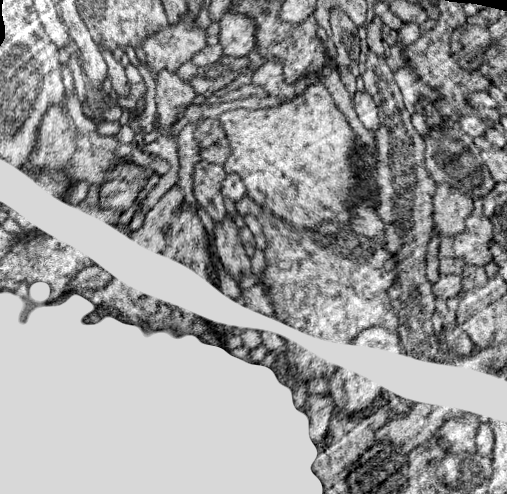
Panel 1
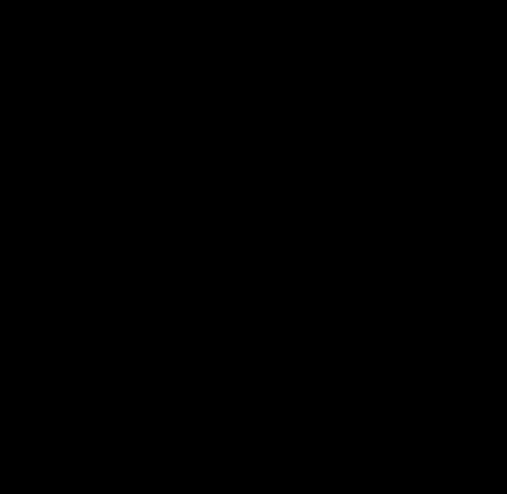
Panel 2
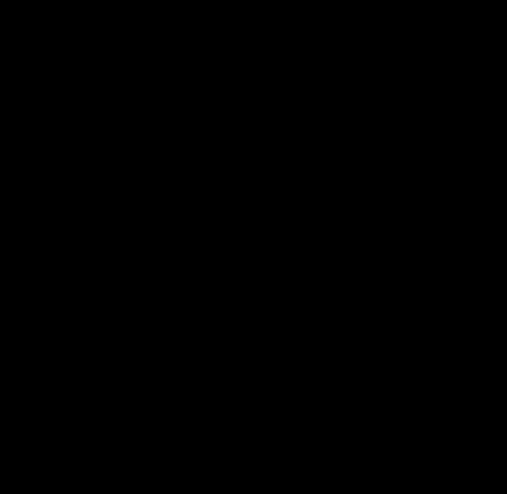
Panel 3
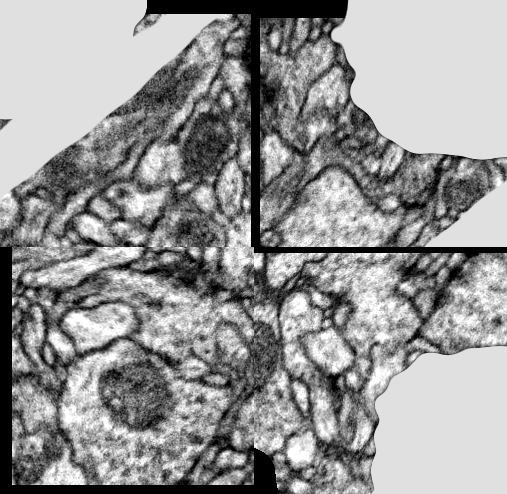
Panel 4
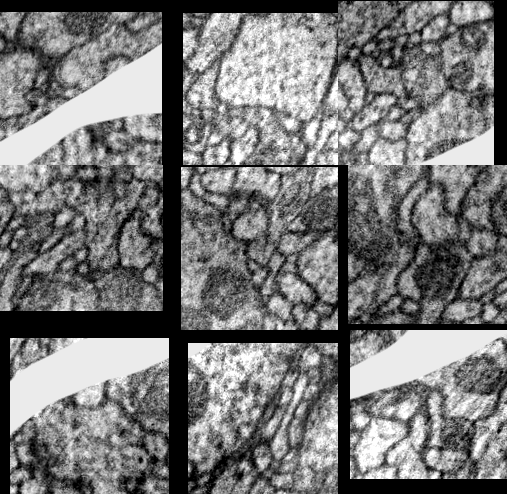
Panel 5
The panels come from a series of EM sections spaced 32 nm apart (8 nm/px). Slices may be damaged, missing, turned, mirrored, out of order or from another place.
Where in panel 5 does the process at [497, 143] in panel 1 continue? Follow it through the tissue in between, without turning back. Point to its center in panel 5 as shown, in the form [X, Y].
[460, 311]

